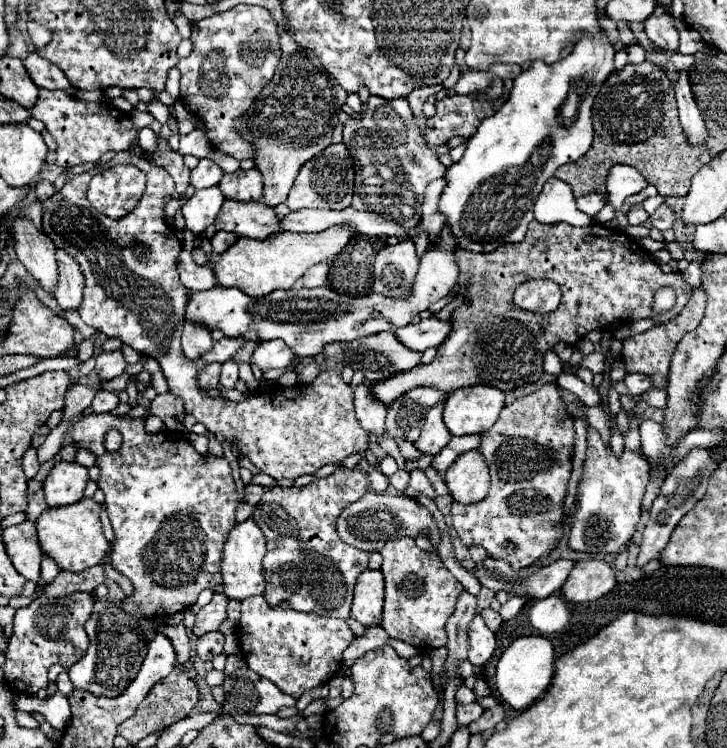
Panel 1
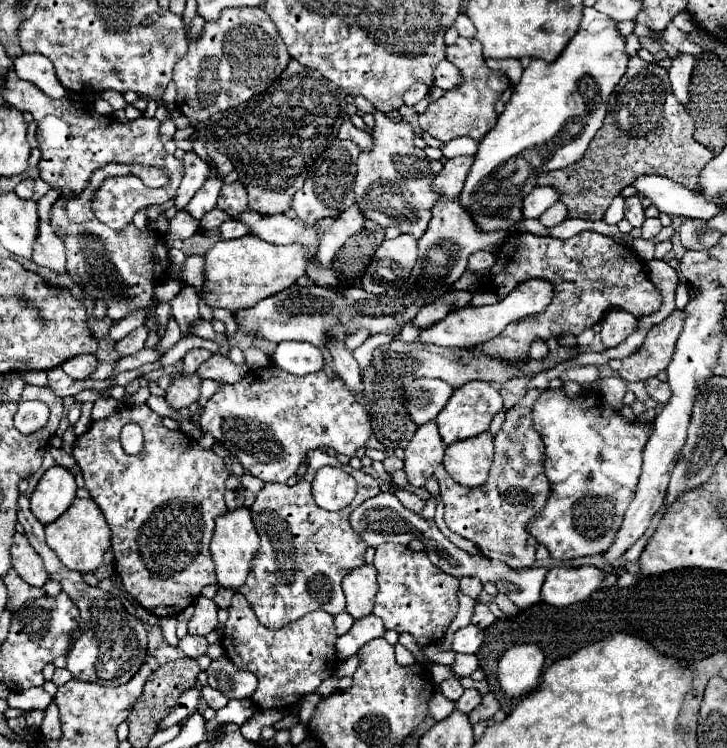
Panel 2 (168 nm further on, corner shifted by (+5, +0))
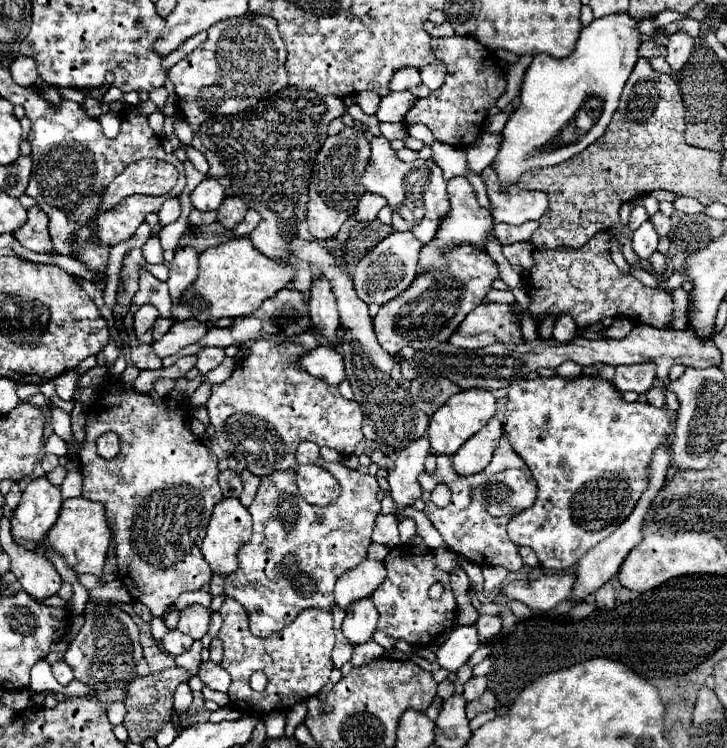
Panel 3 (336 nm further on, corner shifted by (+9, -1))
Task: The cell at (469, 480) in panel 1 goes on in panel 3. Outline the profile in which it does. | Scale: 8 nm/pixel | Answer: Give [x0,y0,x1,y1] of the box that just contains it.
[453,418,501,476]

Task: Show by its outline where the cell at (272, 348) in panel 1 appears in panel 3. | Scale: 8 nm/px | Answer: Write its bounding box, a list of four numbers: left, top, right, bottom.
[295,344,345,386]

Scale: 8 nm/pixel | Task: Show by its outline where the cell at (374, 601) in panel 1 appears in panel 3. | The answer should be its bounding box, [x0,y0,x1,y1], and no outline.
[335,560,387,610]

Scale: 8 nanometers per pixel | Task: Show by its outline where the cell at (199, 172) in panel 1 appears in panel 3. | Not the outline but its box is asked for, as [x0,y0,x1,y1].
[159,196,181,226]

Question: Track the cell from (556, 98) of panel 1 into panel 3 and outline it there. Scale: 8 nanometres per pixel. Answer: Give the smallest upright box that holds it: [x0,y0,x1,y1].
[491,14,639,190]

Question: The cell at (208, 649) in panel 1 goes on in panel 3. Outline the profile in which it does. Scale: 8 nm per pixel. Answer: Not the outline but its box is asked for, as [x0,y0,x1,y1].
[163,630,193,656]

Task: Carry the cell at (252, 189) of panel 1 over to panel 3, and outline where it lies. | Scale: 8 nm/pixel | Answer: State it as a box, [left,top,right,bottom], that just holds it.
[217,196,247,230]

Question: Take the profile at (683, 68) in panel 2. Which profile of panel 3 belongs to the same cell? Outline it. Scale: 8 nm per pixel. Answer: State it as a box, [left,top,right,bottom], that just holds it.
[665,32,693,76]

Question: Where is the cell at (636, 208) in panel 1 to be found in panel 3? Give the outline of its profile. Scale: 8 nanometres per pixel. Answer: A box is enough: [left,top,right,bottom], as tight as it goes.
[629,206,649,232]

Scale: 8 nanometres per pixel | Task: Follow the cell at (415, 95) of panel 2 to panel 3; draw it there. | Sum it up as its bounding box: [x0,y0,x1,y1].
[391,68,421,90]

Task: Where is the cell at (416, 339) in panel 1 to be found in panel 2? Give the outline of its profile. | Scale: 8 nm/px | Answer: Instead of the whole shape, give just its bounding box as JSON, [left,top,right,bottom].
[419,279,553,347]

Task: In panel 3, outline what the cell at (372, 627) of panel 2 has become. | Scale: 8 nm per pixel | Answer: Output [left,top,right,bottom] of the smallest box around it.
[341,598,379,646]

